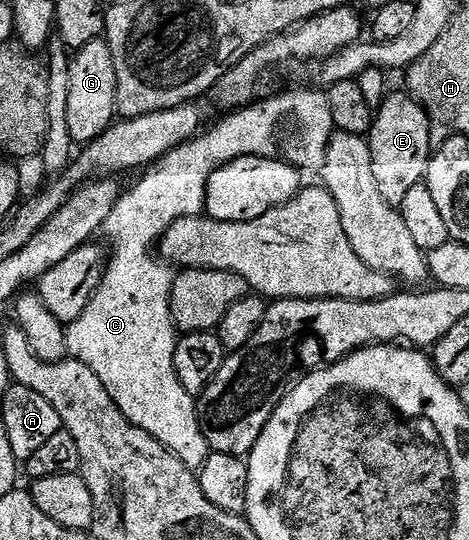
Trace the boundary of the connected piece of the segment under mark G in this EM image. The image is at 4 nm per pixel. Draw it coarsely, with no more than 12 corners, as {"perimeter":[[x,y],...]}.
{"perimeter":[[103,38],[74,51],[69,132],[88,144],[116,121],[117,68]]}

